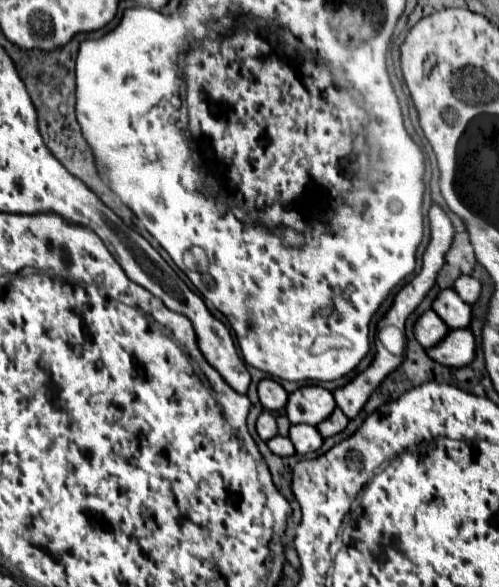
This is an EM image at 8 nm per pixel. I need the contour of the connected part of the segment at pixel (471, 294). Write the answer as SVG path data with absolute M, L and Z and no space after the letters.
M464 276L464 278L458 278L454 282L454 290L456 290L456 294L460 294L460 298L466 304L474 304L478 300L478 296L480 296L480 282L476 278Z

